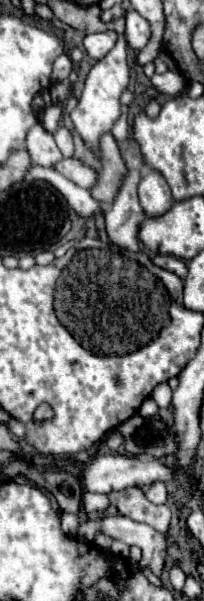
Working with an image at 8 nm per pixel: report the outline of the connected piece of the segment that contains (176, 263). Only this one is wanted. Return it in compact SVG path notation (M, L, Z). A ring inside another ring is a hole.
M158 254L158 256L154 256L154 264L160 266L160 268L164 268L164 270L174 272L174 274L180 276L180 278L184 278L184 276L188 274L188 266L186 266L186 262L180 260L180 258L176 258L176 256Z

